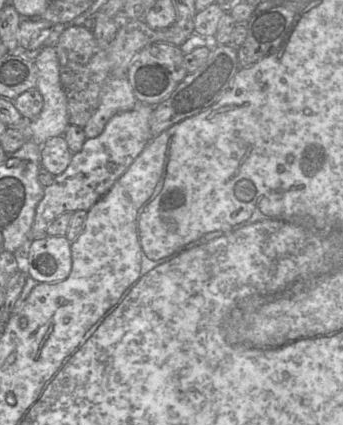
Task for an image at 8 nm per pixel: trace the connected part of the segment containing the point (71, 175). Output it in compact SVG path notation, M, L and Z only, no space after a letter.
M138 103L131 111L114 115L99 136L86 139L82 150L73 154L67 169L44 188L44 196L36 207L29 240L48 236L48 226L64 213L89 211L110 190L153 139L150 128L153 109L154 106Z

